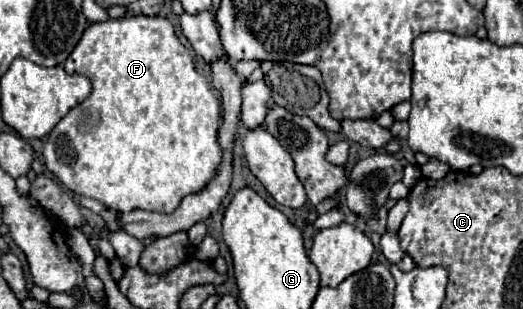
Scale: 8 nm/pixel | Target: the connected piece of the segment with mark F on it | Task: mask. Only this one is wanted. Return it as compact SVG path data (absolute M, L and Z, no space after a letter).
M135 17L135 19L107 19L103 23L93 23L83 31L81 41L77 43L77 47L73 49L73 53L67 57L65 61L65 71L67 73L79 73L91 79L93 83L93 93L77 107L73 107L49 133L45 147L43 147L43 159L47 169L69 189L75 191L79 195L97 199L99 203L103 203L105 207L111 207L115 211L133 211L133 209L145 209L145 211L159 211L159 213L171 213L179 207L181 199L201 191L217 173L217 167L221 165L221 145L219 145L219 125L221 125L221 103L219 97L215 95L215 89L211 87L211 83L197 73L193 57L189 53L187 47L183 47L175 35L173 25L163 19L163 17Z

